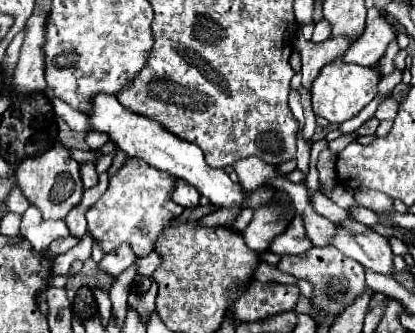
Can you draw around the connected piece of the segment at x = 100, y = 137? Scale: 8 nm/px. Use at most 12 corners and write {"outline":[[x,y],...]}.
{"outline":[[89,130],[85,142],[91,150],[109,142],[107,134]]}

